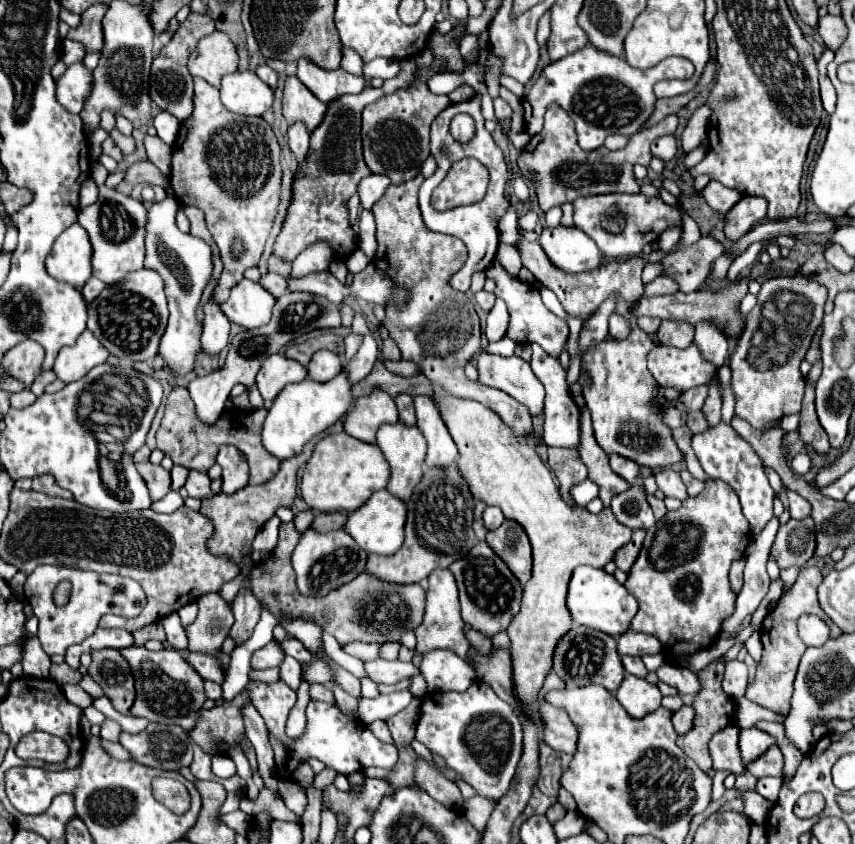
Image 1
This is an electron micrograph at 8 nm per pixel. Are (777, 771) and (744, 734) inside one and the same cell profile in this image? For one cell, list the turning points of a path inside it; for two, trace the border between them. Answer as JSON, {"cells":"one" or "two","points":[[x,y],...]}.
{"cells":"two","points":[[746,769],[750,762],[759,758],[769,750],[770,746],[776,744]]}

